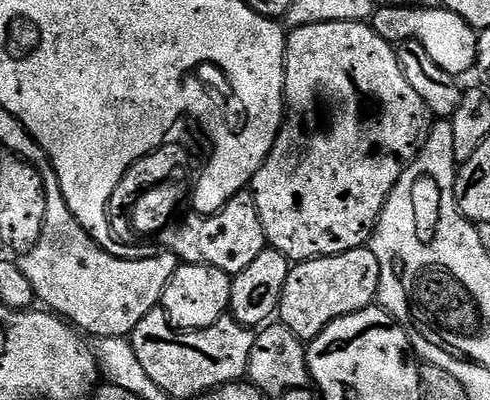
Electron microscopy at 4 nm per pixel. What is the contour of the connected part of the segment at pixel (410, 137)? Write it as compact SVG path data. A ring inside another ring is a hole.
M324 21L314 25L298 25L285 38L285 99L287 112L281 134L275 139L267 159L253 176L251 192L259 219L263 223L266 242L279 250L290 262L300 263L316 257L334 257L352 249L360 249L373 236L379 215L403 171L413 162L421 148L431 121L428 107L419 99L419 91L407 83L401 65L397 61L394 46L385 41L374 30L372 24L363 21Z

